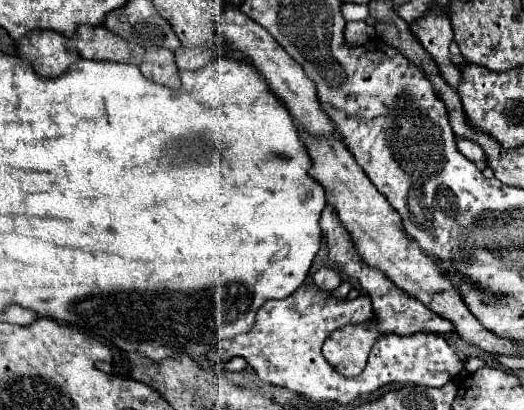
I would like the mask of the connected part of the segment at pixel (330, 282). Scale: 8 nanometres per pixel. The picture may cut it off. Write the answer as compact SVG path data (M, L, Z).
M322 267L322 269L318 269L316 273L314 273L314 283L316 285L320 285L322 289L336 289L338 285L340 285L340 281L342 281L342 275L340 275L340 271L336 269L336 267Z

